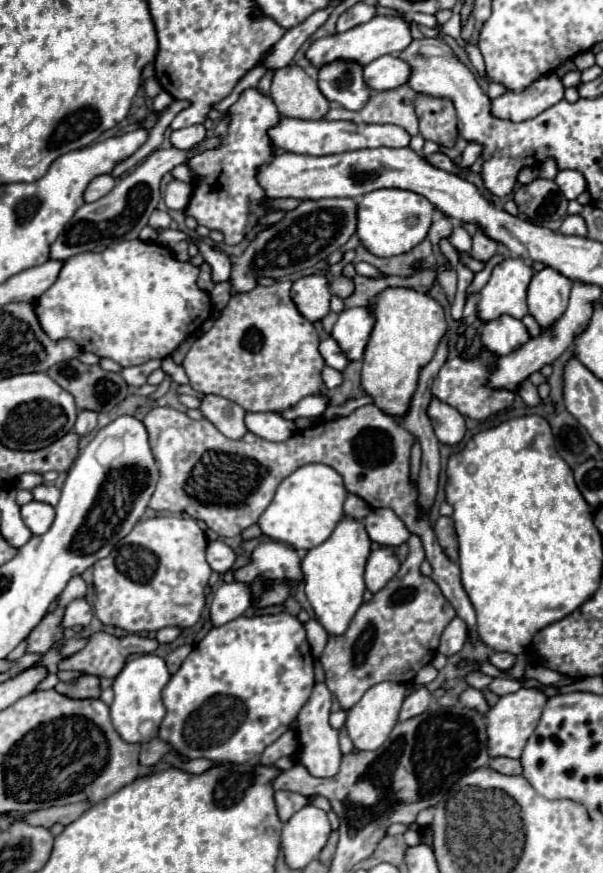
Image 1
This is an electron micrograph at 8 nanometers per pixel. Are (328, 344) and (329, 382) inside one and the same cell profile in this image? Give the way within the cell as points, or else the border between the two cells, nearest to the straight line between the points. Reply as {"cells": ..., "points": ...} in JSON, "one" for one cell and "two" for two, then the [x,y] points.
{"cells":"two","points":[[325,366],[332,367],[332,369],[336,369],[336,371],[342,373]]}

